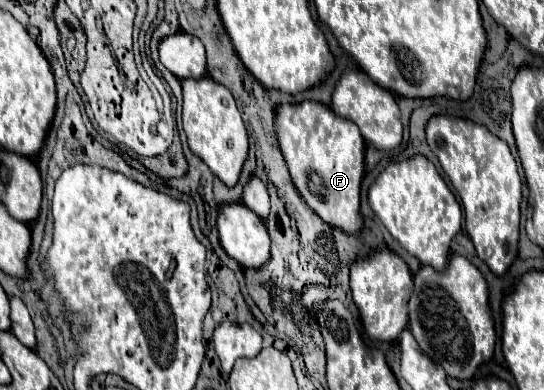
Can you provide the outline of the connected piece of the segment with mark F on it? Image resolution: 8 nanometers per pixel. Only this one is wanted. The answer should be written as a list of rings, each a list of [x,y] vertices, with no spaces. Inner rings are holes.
[[[304,100],[302,104],[282,104],[276,112],[276,134],[280,142],[280,150],[286,158],[292,182],[304,202],[330,226],[344,230],[346,234],[356,234],[362,228],[362,214],[360,214],[360,182],[364,176],[364,138],[358,134],[358,126],[354,122],[346,122],[338,118],[328,106]]]

